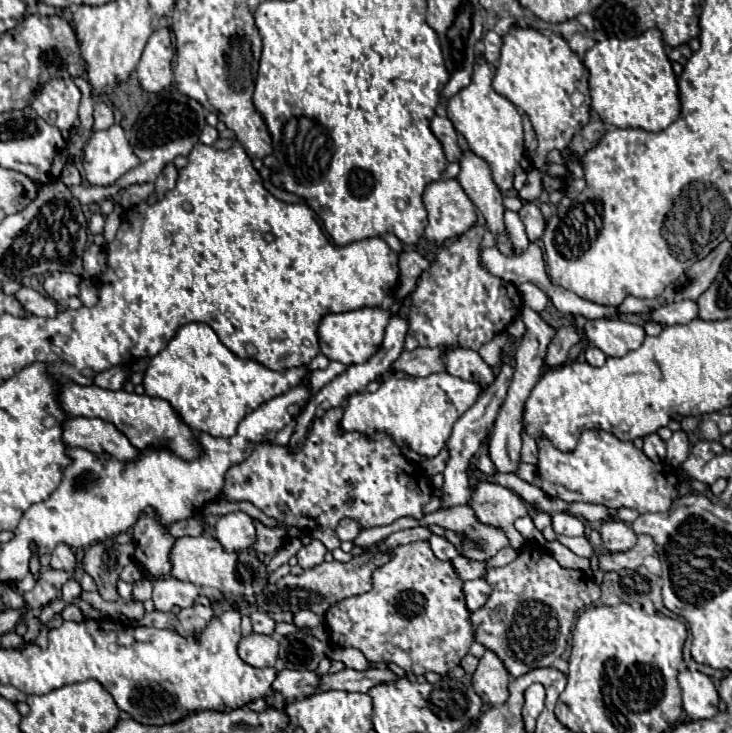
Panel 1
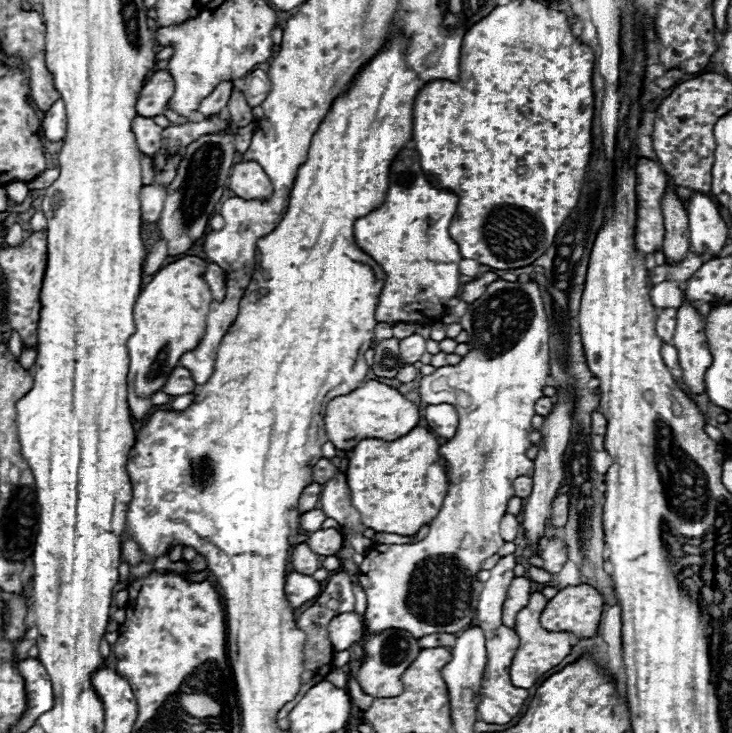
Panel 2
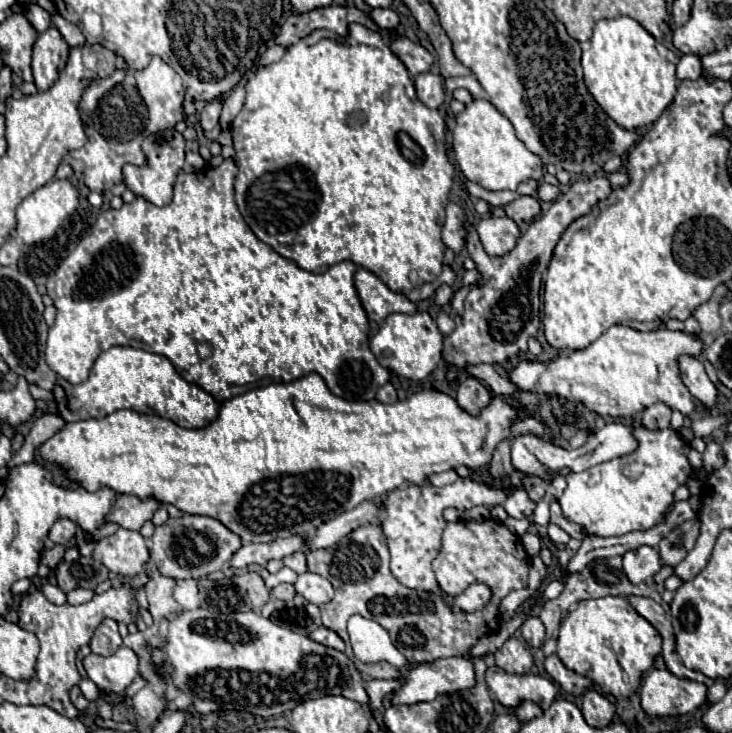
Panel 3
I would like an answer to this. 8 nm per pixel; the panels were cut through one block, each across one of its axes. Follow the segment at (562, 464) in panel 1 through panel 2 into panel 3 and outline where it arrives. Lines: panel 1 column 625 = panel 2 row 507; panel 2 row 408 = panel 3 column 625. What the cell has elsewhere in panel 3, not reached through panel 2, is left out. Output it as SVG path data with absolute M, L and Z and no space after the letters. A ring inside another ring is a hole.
M634 426L634 436L638 438L634 454L566 476L566 490L558 498L562 514L566 520L580 524L588 534L624 536L634 530L650 530L674 502L674 490L680 484L686 484L692 474L692 466L686 458L688 444L676 430L668 428L652 432Z

